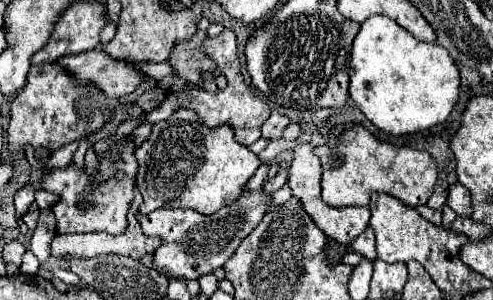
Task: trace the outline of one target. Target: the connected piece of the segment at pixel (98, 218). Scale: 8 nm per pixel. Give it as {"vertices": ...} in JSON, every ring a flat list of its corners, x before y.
{"vertices":[[128,135,112,143,102,155,98,155,98,169,94,175,88,175,86,165,78,167,76,163,70,163,68,167,62,169,58,167,44,169,40,187,60,197,58,203,52,205,58,233,90,233,90,231,124,233,126,231,128,227,126,213,134,199,136,171,138,171,138,161,134,157,134,151,136,151,136,143,132,135]]}

